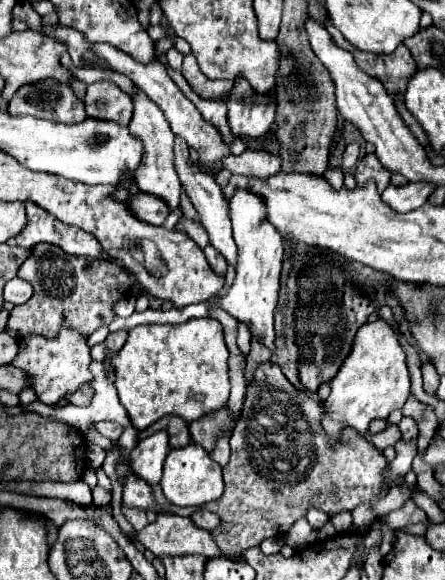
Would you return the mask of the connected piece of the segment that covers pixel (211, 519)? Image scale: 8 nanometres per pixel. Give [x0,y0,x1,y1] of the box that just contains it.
[191,510,221,530]

